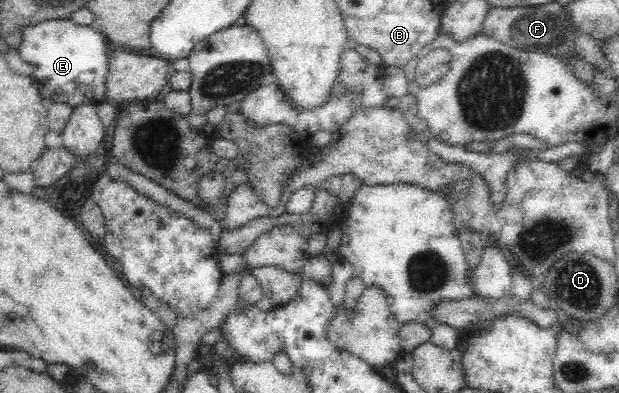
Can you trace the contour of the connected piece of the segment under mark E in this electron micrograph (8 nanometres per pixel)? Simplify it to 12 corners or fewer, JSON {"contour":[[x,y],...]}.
{"contour":[[68,19],[23,29],[45,102],[109,101],[106,39]]}

